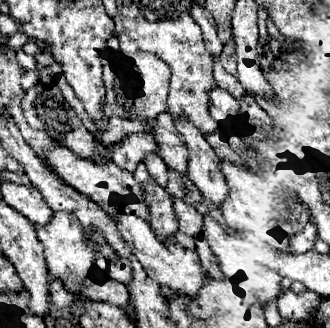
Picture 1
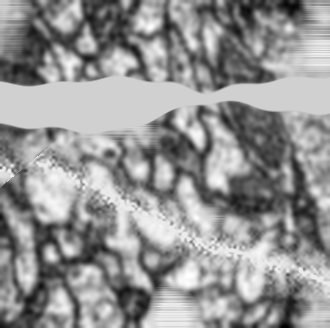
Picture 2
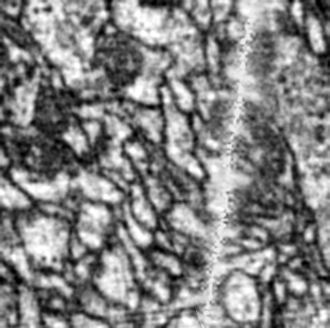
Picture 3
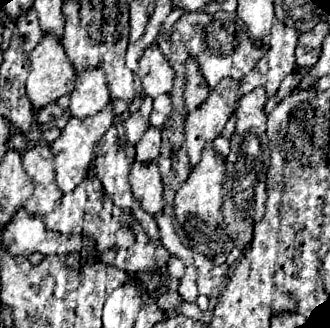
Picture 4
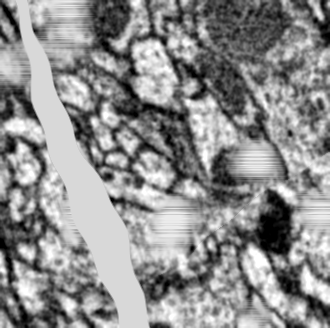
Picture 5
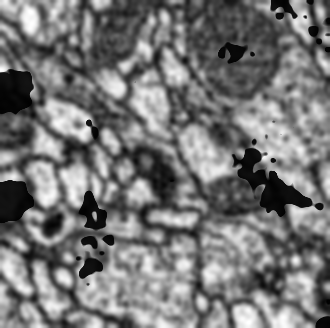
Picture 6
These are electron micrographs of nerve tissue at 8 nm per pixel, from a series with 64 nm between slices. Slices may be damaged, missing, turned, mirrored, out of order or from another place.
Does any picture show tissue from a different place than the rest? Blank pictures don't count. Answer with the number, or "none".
none

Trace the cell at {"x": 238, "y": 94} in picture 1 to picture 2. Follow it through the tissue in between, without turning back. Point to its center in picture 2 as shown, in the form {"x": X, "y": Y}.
{"x": 222, "y": 10}

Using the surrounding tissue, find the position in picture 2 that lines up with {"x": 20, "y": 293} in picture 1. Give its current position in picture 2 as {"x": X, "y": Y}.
{"x": 7, "y": 252}

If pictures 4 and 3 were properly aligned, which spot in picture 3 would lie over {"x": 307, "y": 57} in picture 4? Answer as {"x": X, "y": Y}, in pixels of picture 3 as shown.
{"x": 201, "y": 11}

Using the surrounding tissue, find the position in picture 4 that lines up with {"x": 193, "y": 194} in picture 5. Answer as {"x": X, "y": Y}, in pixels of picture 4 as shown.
{"x": 157, "y": 219}

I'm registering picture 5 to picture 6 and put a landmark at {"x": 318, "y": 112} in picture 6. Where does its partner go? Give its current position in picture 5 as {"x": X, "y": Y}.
{"x": 319, "y": 79}

